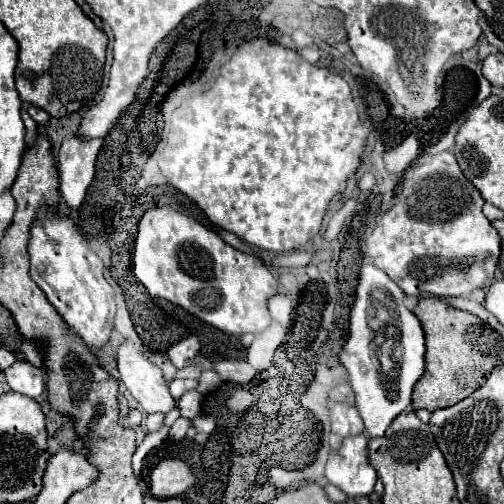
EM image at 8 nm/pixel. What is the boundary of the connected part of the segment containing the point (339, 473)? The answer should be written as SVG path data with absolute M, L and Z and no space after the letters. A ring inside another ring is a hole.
M364 435L348 437L338 451L330 451L326 463L326 477L340 487L348 497L370 495L378 479L374 467L368 463L368 439Z

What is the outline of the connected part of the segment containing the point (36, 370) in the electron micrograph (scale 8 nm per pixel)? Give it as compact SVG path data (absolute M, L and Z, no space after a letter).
M16 359L12 367L4 369L4 377L12 391L32 399L42 395L46 389L46 373L40 367L32 367L32 363L24 359Z

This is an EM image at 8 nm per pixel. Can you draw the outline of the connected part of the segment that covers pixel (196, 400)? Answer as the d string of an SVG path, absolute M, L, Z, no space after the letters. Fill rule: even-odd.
M188 391L178 399L180 415L188 419L194 419L200 413L200 405L202 405L202 395L198 391Z

